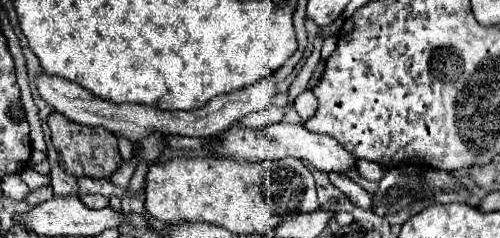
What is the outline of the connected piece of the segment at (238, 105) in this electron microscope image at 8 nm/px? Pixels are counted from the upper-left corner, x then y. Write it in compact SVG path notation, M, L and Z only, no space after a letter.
M44 71L38 73L36 77L36 87L40 97L52 105L58 113L64 113L68 119L76 121L76 123L84 123L84 125L100 125L116 135L122 135L126 139L140 139L152 131L162 131L166 135L188 135L188 137L210 137L216 133L222 133L226 129L230 129L238 119L242 119L248 113L254 111L262 111L266 107L272 105L272 97L276 93L276 83L274 83L274 73L260 77L256 83L242 87L234 93L228 95L218 95L212 101L208 101L208 105L204 105L202 109L196 111L160 111L156 107L146 107L146 105L132 105L132 103L124 103L124 105L116 105L110 101L104 101L100 97L90 95L88 91L84 91L80 85L66 81L64 77L56 77L56 75L48 75Z

